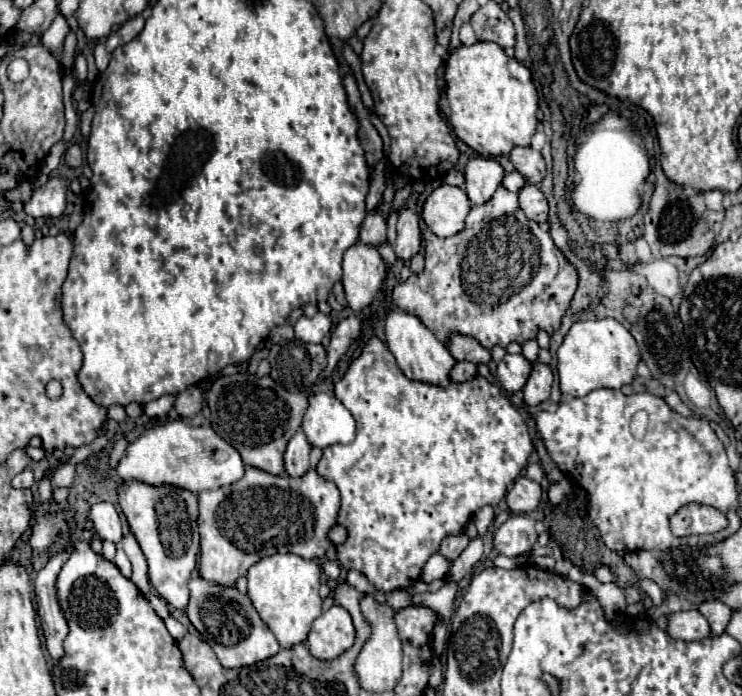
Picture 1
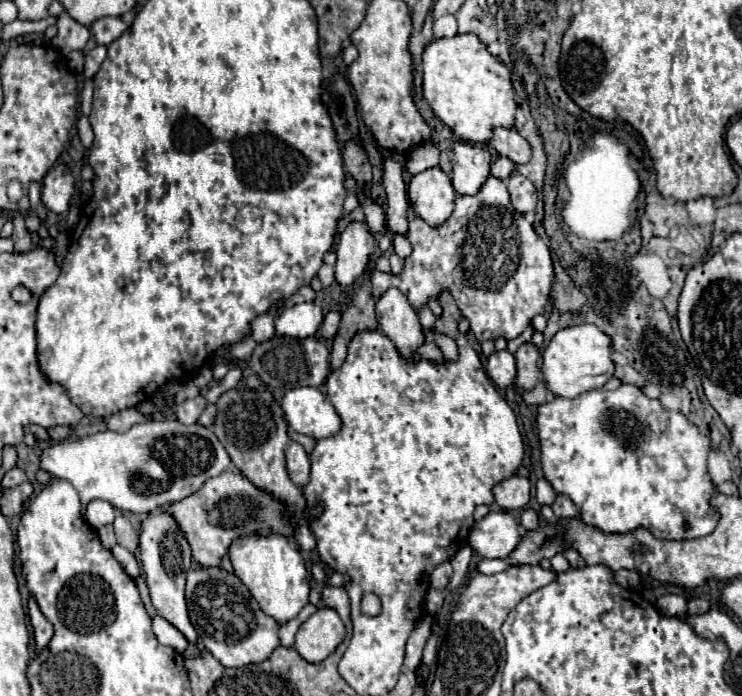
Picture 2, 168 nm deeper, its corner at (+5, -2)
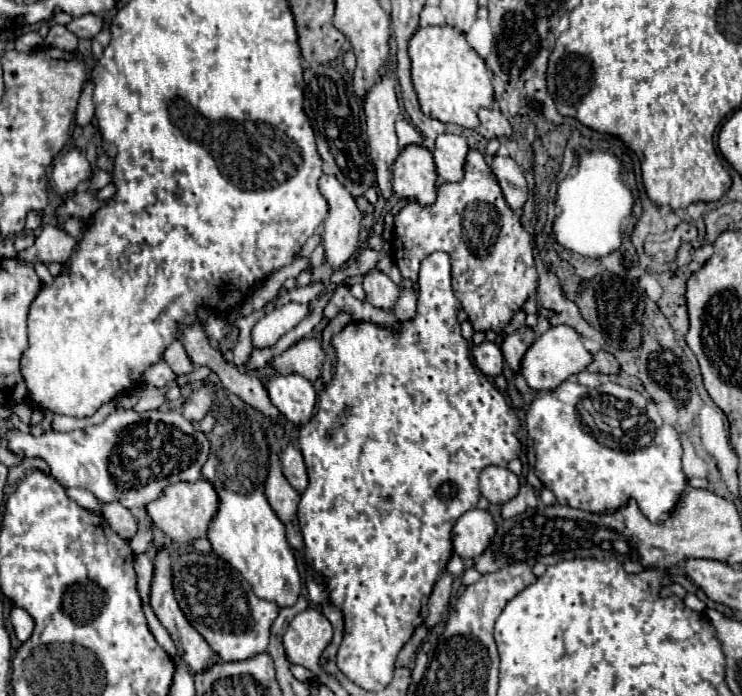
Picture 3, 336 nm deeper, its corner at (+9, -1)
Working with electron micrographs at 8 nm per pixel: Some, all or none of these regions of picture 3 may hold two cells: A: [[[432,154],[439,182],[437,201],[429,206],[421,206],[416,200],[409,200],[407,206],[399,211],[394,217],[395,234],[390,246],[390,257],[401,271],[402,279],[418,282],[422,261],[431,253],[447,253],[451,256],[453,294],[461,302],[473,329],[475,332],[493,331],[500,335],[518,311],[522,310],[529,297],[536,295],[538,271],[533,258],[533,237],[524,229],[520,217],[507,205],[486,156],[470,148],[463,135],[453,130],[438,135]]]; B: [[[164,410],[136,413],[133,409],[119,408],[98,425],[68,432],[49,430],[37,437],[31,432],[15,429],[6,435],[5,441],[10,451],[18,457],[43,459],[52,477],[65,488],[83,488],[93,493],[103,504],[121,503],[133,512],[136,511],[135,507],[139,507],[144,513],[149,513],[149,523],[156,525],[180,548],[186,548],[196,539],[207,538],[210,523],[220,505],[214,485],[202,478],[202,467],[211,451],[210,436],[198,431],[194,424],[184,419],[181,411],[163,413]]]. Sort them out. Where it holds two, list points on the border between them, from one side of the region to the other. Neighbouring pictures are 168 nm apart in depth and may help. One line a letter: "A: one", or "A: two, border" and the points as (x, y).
A: two, border (470, 148), (465, 156), (464, 172), (461, 179), (458, 182), (441, 181), (439, 183)
B: two, border (202, 478), (194, 481), (181, 480), (173, 482), (144, 510)

